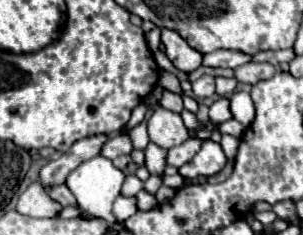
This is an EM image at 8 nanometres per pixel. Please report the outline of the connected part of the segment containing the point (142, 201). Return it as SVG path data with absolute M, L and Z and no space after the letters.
M141 190L141 192L137 194L137 206L139 206L139 210L151 210L153 206L157 206L157 200L155 200L155 196L151 196L149 192Z

